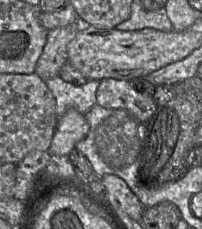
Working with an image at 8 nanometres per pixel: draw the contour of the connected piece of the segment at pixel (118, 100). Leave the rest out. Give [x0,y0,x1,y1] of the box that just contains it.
[96,79,157,123]

